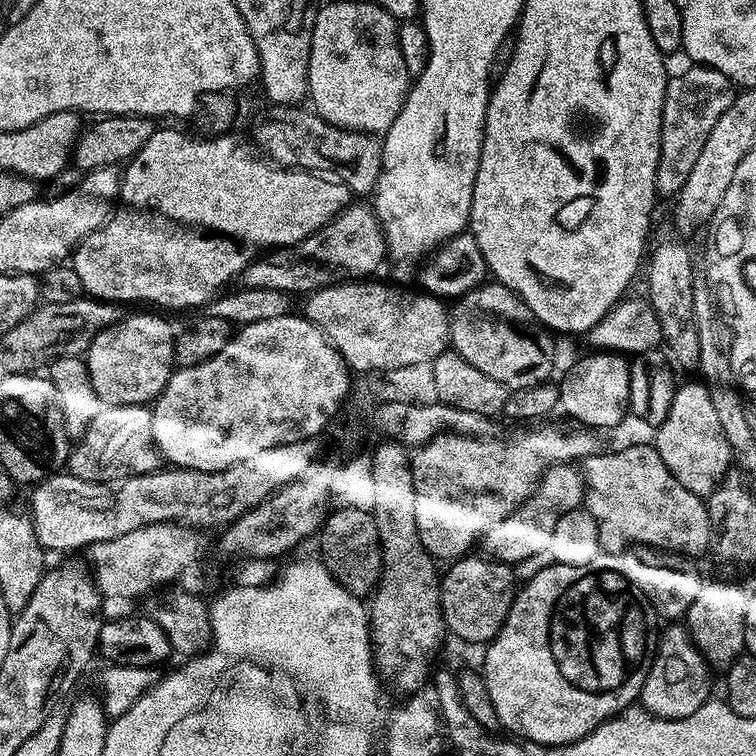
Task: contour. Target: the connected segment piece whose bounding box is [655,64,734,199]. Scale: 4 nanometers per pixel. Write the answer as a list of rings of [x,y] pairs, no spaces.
[[[689,65],[688,69],[680,74],[676,73],[669,77],[667,84],[666,98],[663,102],[663,122],[662,134],[660,135],[660,156],[658,170],[656,171],[655,188],[659,197],[671,199],[675,197],[681,188],[684,186],[690,172],[704,149],[704,144],[710,136],[710,132],[720,120],[721,114],[727,110],[734,97],[733,91],[728,91],[722,88],[722,83],[725,83],[726,78],[715,71],[708,71],[705,67],[699,65]]]

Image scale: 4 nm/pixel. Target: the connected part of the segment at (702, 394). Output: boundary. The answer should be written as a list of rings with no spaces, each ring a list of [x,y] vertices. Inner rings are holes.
[[[681,383],[674,394],[674,402],[670,406],[670,414],[655,429],[654,446],[666,462],[670,474],[690,490],[690,494],[707,498],[714,489],[724,481],[734,464],[730,450],[730,442],[726,442],[726,434],[714,410],[714,402],[710,399],[708,385]]]

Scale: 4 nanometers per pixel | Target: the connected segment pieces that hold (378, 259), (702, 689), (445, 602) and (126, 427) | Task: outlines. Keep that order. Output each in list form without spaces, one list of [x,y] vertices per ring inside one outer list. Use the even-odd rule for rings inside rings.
[[[359,202],[344,208],[335,219],[308,238],[310,244],[314,244],[314,284],[342,274],[358,274],[362,279],[369,279],[387,257],[384,231],[377,221],[375,211]]]
[[[668,626],[665,632],[663,629],[659,633],[656,659],[652,662],[650,674],[646,674],[639,703],[647,712],[663,720],[690,718],[700,711],[703,704],[708,703],[713,695],[711,674],[713,675],[708,661],[692,643],[692,636],[687,627]]]
[[[473,554],[465,555],[447,565],[448,573],[443,573],[440,581],[440,612],[444,615],[444,627],[453,636],[465,639],[466,642],[476,642],[487,645],[502,630],[512,601],[516,598],[518,581],[514,575],[513,565],[501,564],[499,560],[483,558],[479,560]]]
[[[143,404],[101,407],[98,418],[86,426],[86,434],[75,441],[68,453],[67,471],[71,475],[92,480],[96,484],[112,484],[127,480],[129,476],[141,476],[161,467],[162,457],[156,451],[152,437],[152,410]]]

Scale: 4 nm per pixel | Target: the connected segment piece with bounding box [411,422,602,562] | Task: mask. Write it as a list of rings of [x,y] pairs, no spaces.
[[[550,422],[528,426],[525,427],[528,428],[525,432],[512,432],[509,436],[493,434],[487,438],[445,432],[434,437],[430,443],[419,445],[415,449],[411,457],[414,522],[418,522],[422,546],[433,558],[440,562],[452,562],[463,557],[475,540],[476,543],[483,541],[490,526],[502,522],[502,518],[521,508],[530,499],[533,492],[540,487],[540,479],[543,478],[546,469],[553,468],[556,464],[583,462],[601,451],[602,445],[595,431],[583,426],[560,429],[548,423]]]

